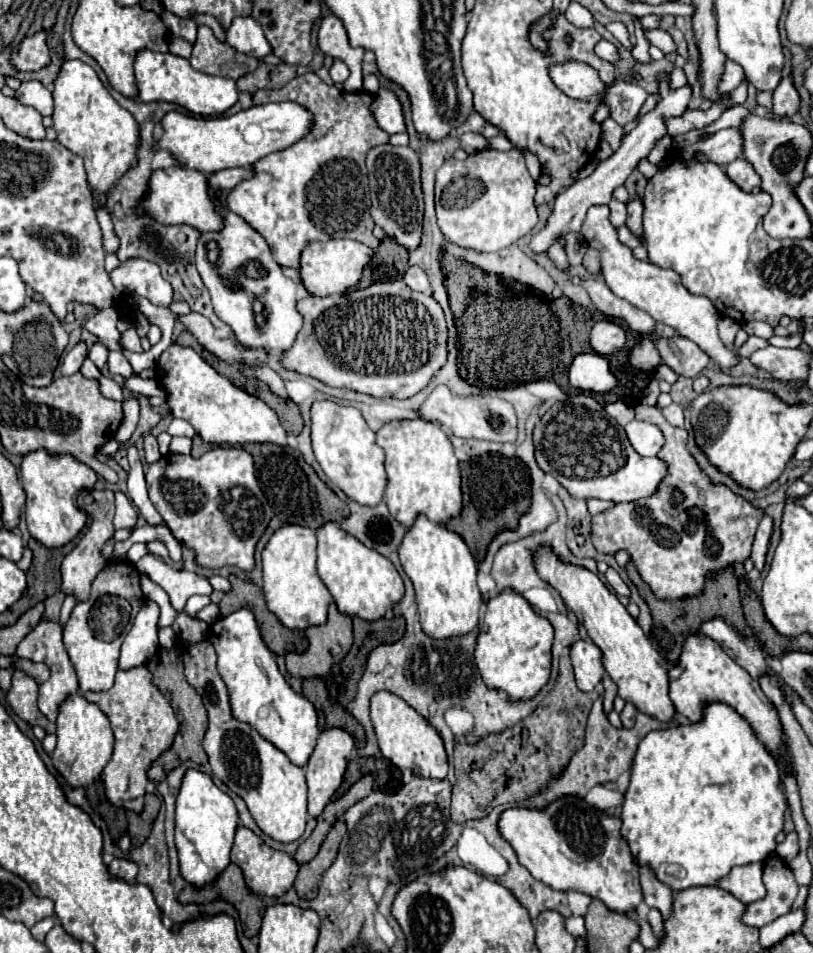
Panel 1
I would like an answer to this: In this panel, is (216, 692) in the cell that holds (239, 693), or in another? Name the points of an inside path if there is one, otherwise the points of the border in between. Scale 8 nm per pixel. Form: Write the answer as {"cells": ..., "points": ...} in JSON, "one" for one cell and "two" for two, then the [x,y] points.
{"cells":"two","points":[[208,639],[214,646],[217,655],[217,670],[228,690],[232,715],[238,721],[251,725],[252,729],[255,729],[267,741]]}

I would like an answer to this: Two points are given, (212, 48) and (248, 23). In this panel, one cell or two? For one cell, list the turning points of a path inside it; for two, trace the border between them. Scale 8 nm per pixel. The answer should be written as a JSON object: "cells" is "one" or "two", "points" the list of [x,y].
{"cells":"two","points":[[226,42],[228,45],[231,45],[234,49],[236,49],[238,53],[244,53],[244,55],[255,57],[259,62]]}

